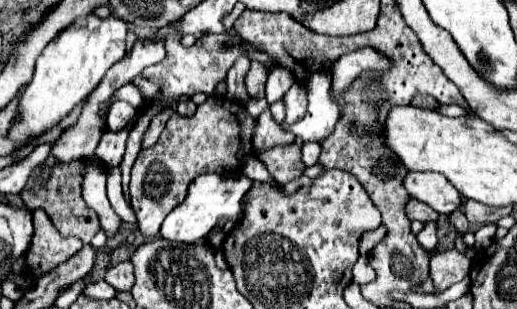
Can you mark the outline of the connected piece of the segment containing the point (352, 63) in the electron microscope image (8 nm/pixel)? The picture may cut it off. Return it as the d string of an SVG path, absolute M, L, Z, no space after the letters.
M370 48L342 54L342 58L338 58L338 62L334 62L330 69L332 75L330 98L332 98L332 102L338 102L338 98L342 98L342 92L346 94L346 90L356 82L356 78L360 78L360 74L364 74L368 70L382 72L382 70L388 70L388 66L390 64L388 64L386 56L382 56Z

